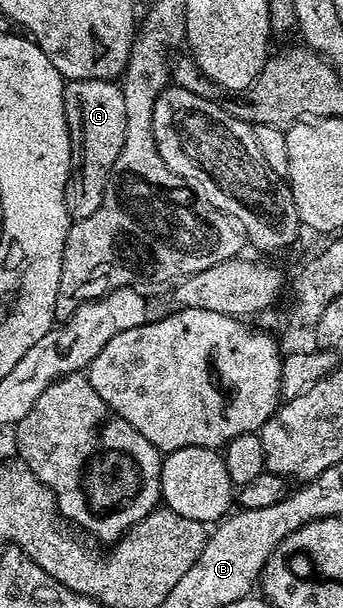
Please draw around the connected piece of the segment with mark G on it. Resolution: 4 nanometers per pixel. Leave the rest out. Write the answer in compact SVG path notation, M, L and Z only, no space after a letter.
M66 80L64 84L64 114L70 131L70 181L64 186L64 202L74 220L96 214L102 205L102 195L110 171L120 158L124 146L124 94L121 83L114 80Z

